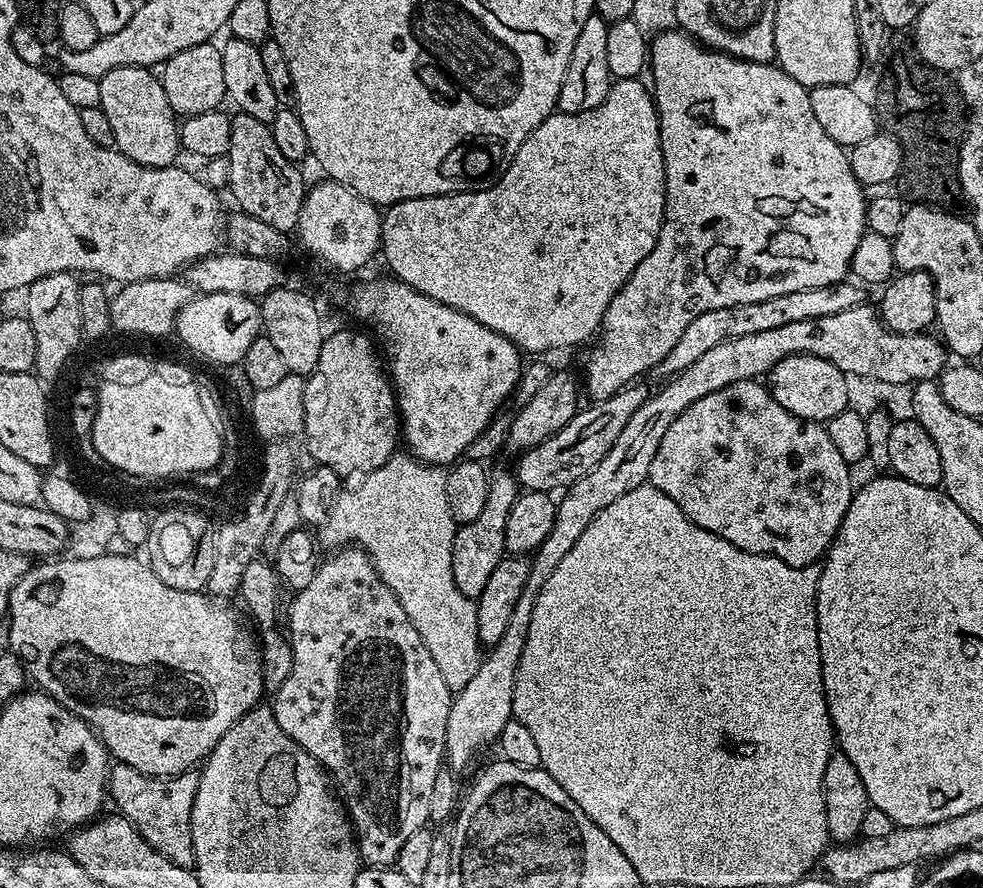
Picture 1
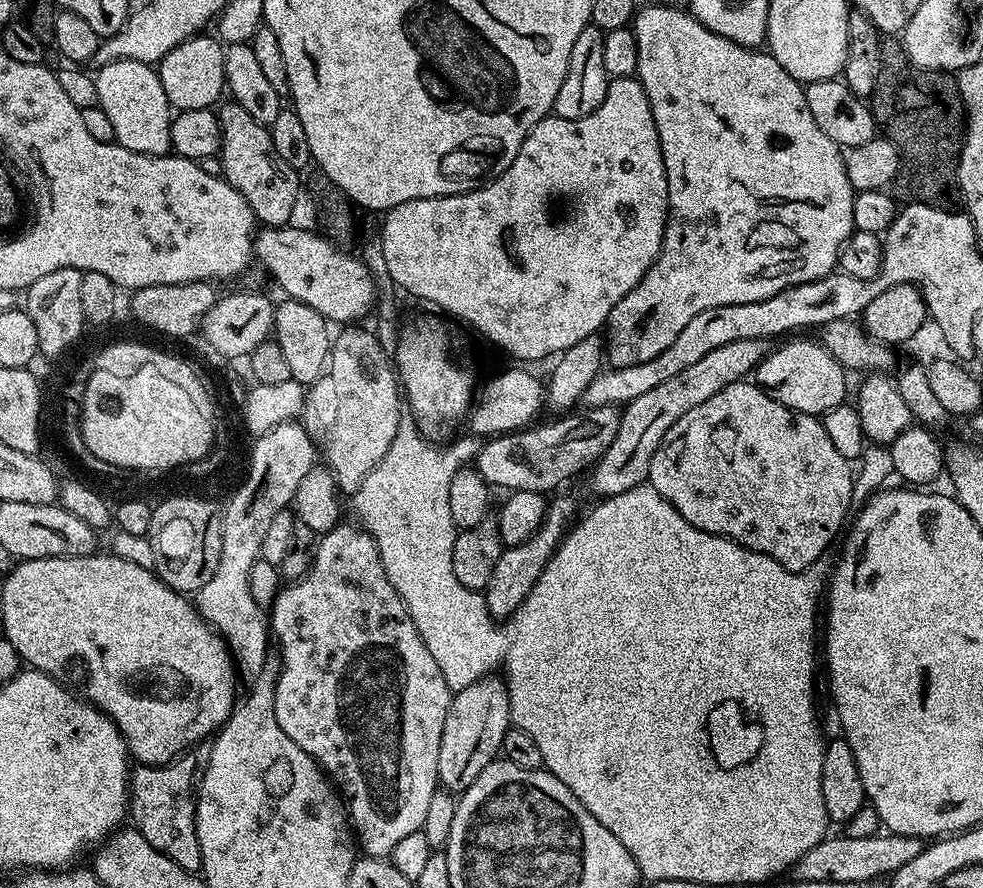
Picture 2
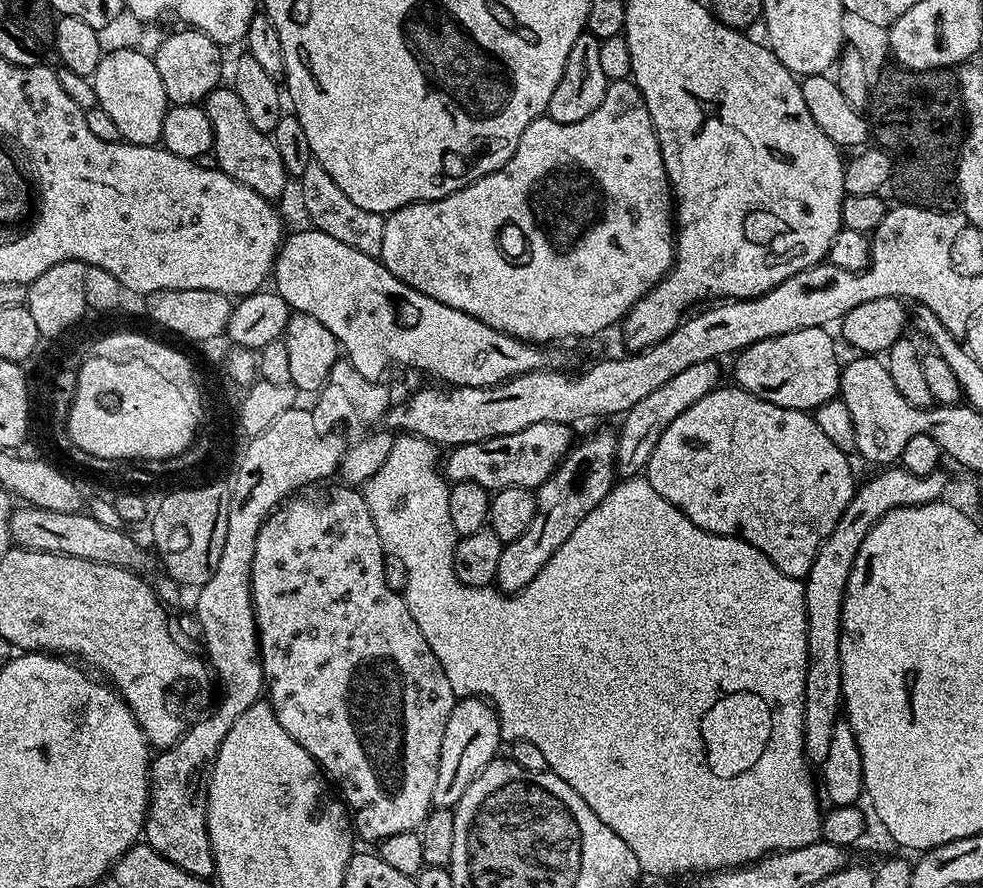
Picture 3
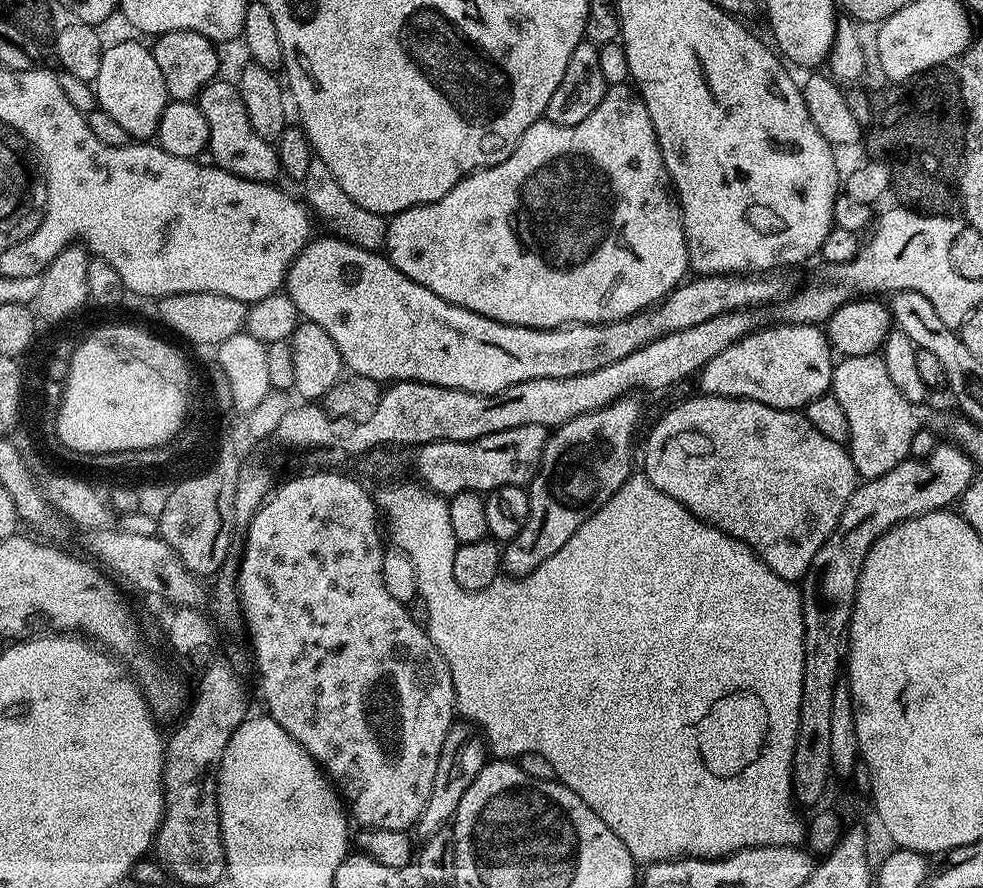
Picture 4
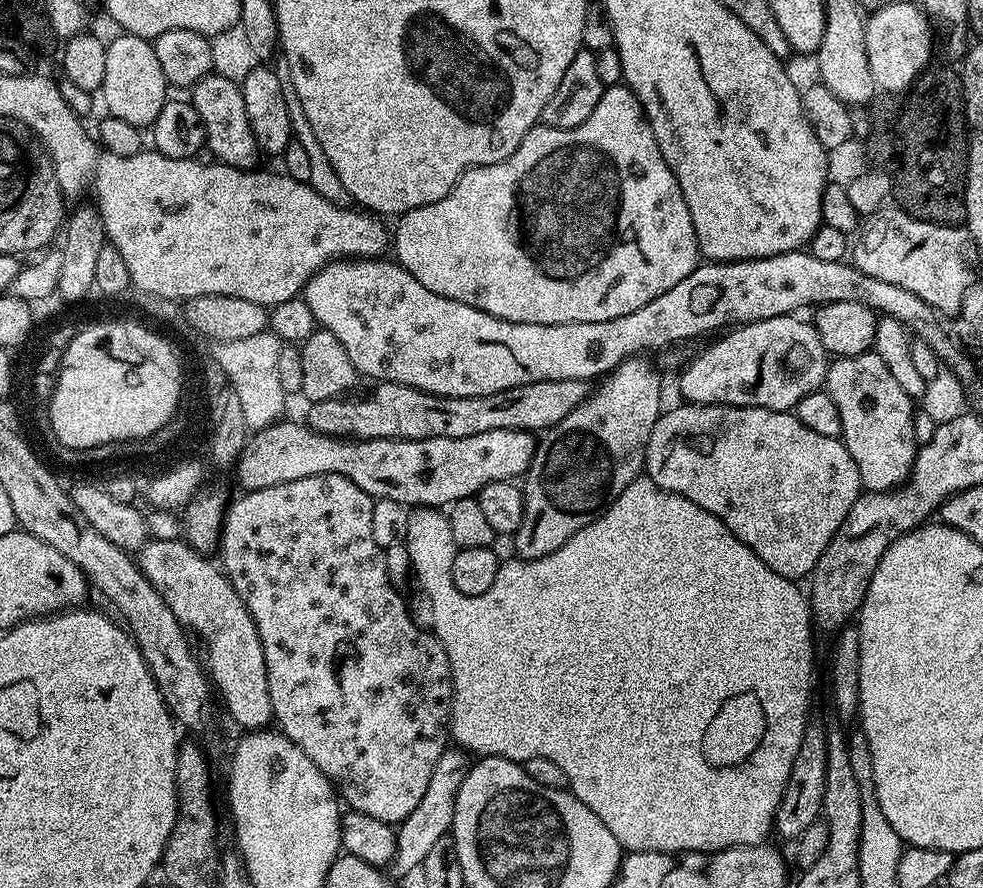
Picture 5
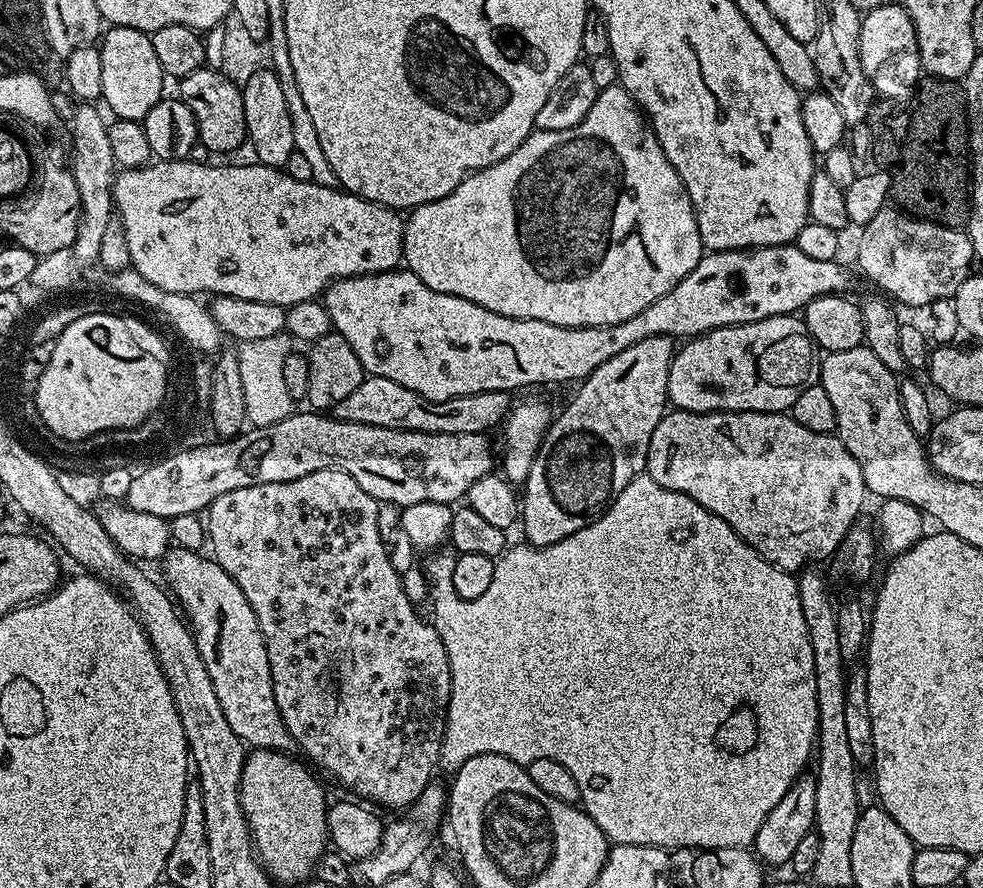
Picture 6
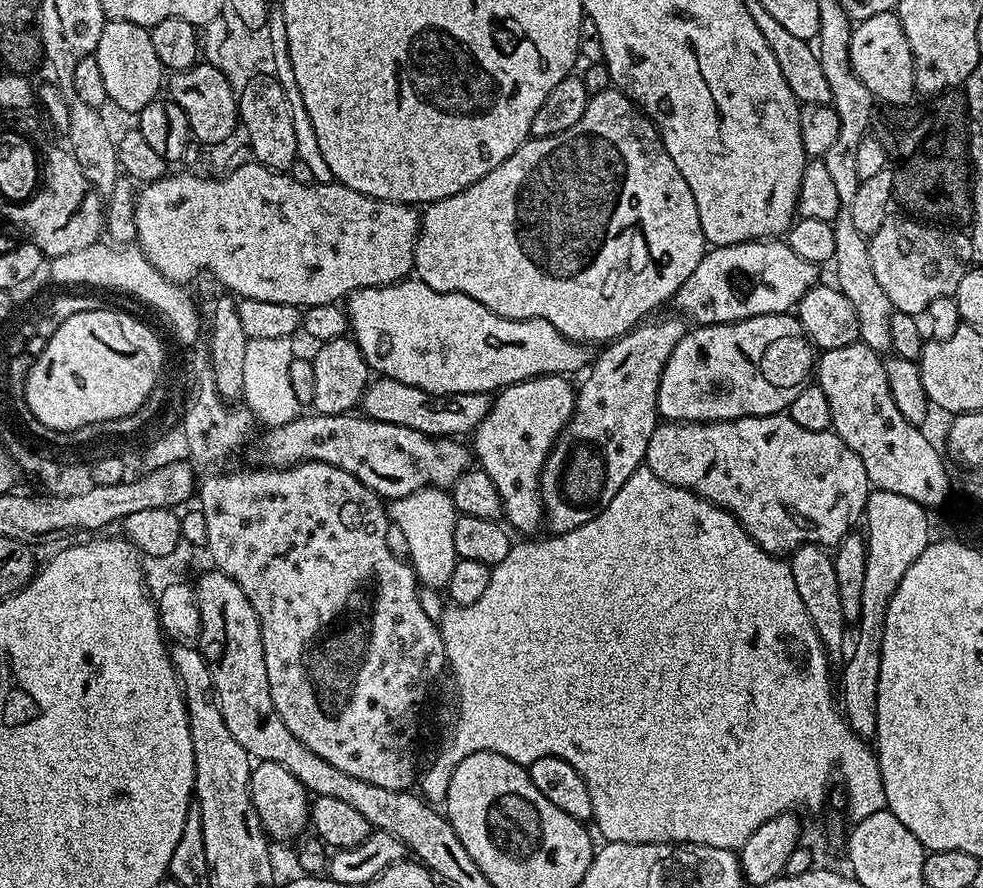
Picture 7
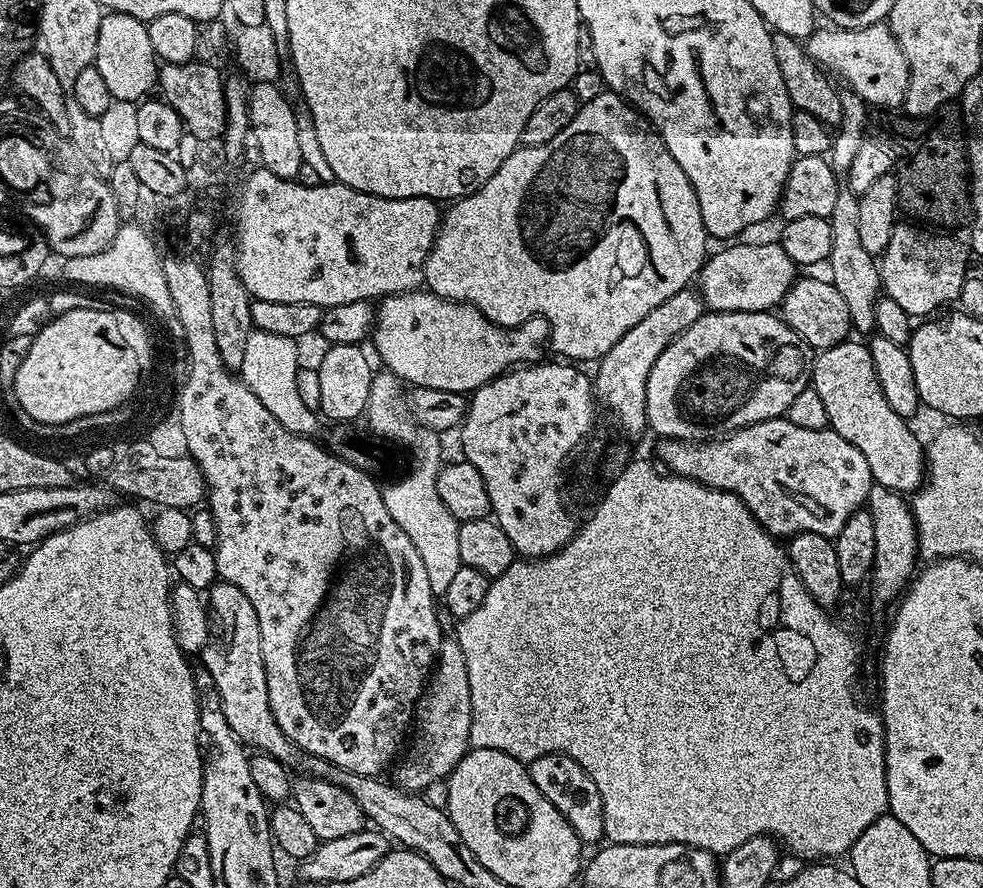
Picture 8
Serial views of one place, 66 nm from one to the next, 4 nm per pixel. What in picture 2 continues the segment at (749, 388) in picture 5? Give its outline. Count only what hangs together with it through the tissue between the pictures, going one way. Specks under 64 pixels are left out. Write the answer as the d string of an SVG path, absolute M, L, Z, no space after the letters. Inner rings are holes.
M789 339L787 342L789 344L784 344L781 346L781 348L776 348L767 353L765 355L764 361L756 367L755 373L754 373L754 380L755 383L759 384L761 388L764 389L765 392L768 393L768 396L770 398L774 398L778 402L782 402L782 406L786 406L790 410L794 410L795 412L805 412L806 414L810 414L811 416L815 416L817 418L823 417L825 412L829 412L830 410L834 410L836 407L838 407L839 404L845 403L846 397L844 396L848 392L848 384L846 381L844 381L844 376L846 376L846 370L839 362L837 362L836 359L833 358L833 356L824 348L823 343L816 342L814 344L810 340L792 340Z

